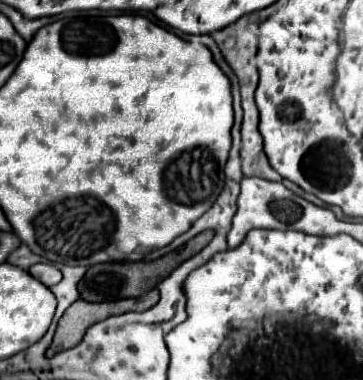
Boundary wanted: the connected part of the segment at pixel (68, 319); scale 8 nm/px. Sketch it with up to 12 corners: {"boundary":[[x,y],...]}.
{"boundary":[[158,288],[138,298],[76,300],[60,318],[48,356],[76,346],[86,330],[124,312],[142,312]]}

